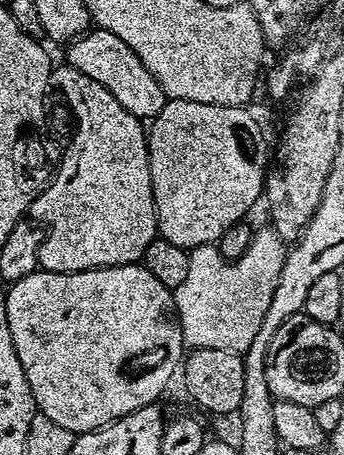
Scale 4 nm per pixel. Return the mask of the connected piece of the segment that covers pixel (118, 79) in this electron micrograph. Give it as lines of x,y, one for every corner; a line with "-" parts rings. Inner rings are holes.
90,29
80,38
68,43
67,50
68,65
83,72
83,76
91,76
91,80
99,80
99,84
103,84
103,88
107,88
107,92
111,92
111,96
115,96
115,100
119,100
119,104
123,104
123,108
127,108
127,112
131,112
136,118
151,120
159,112
163,112
167,99
159,80
155,80
155,76
147,72
143,60
139,60
139,56
135,56
135,52
131,52
131,48
127,48
127,44
123,44
123,40
115,36
115,32

